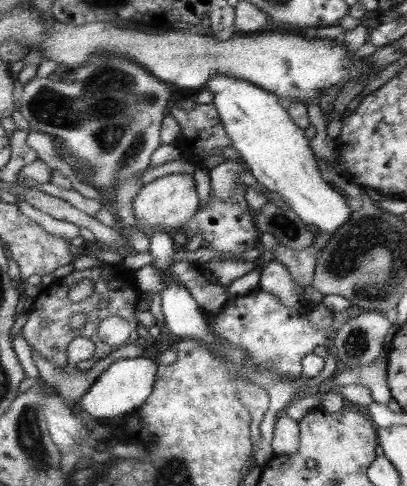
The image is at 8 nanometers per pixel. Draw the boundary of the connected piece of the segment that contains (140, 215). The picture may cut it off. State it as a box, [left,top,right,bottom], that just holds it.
[133,173,200,236]

